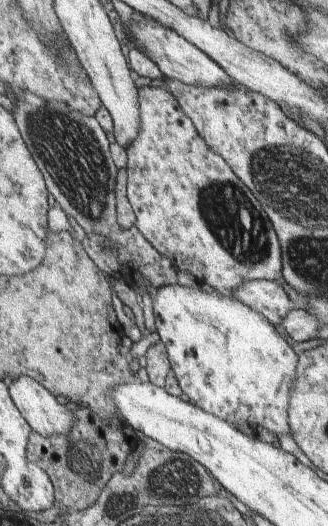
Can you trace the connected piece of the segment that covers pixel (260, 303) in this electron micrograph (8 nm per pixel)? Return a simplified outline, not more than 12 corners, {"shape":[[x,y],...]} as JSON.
{"shape":[[252,280],[236,300],[282,324],[294,309],[277,281]]}

